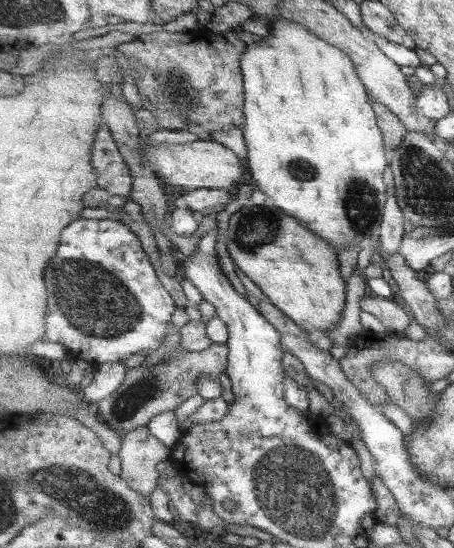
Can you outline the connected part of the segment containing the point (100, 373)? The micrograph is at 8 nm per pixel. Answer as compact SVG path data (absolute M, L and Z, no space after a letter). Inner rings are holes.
M125 361L106 362L97 364L94 367L94 380L86 388L80 387L84 393L83 399L90 402L96 402L106 399L109 395L114 394L120 385L127 379L127 367Z

